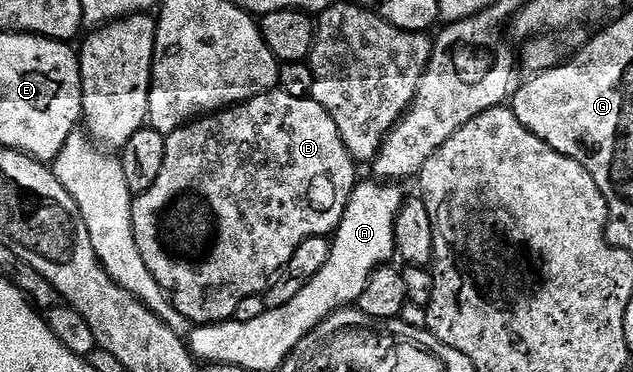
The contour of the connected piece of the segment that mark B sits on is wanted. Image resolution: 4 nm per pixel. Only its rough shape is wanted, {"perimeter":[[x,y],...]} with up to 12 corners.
{"perimeter":[[275,88],[166,135],[134,235],[191,324],[233,319],[360,181]]}

